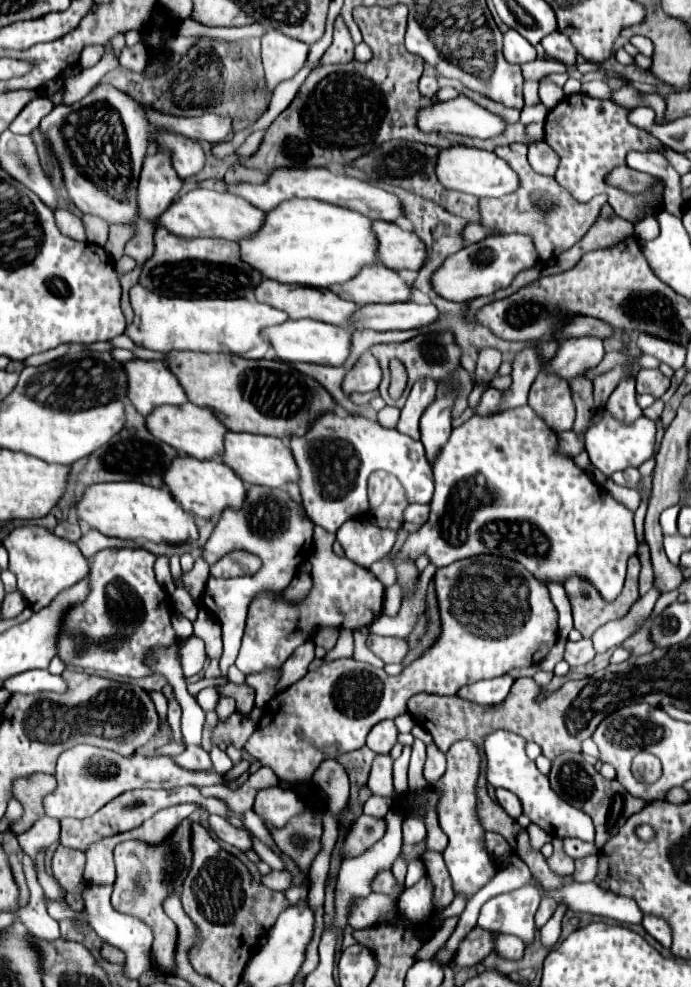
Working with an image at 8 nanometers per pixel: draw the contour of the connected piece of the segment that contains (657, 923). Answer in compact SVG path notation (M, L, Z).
M644 915L642 927L644 927L662 947L668 949L668 947L672 945L672 927L668 925L666 919L656 917L656 915Z

